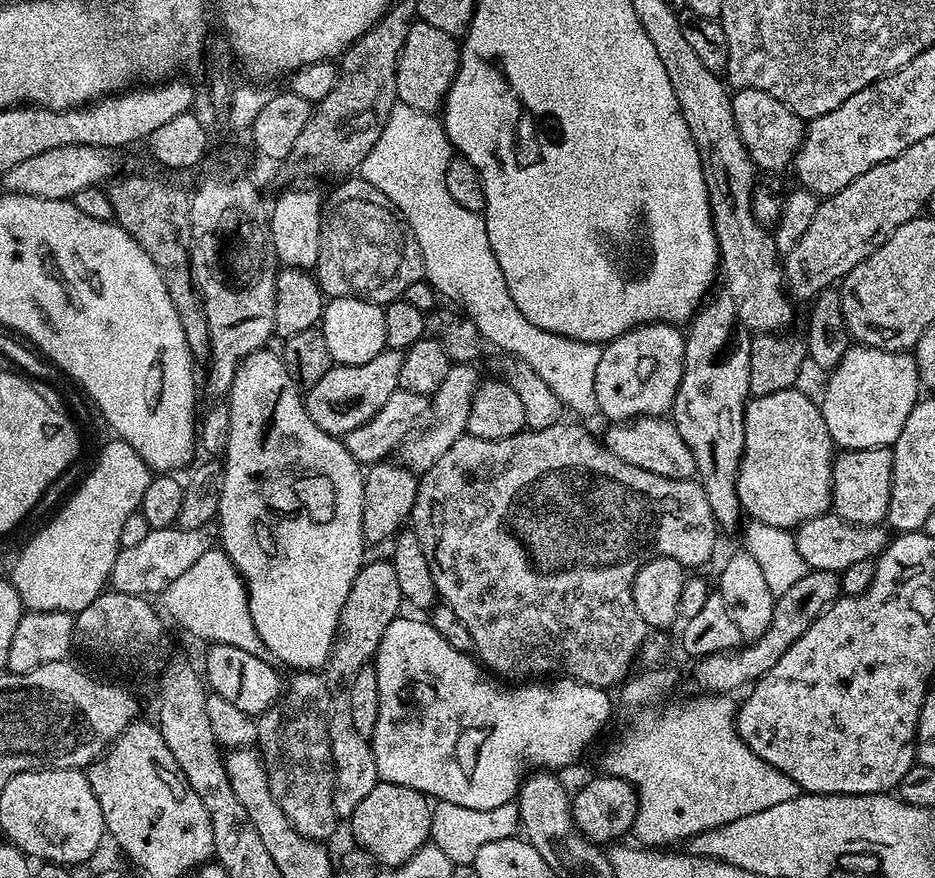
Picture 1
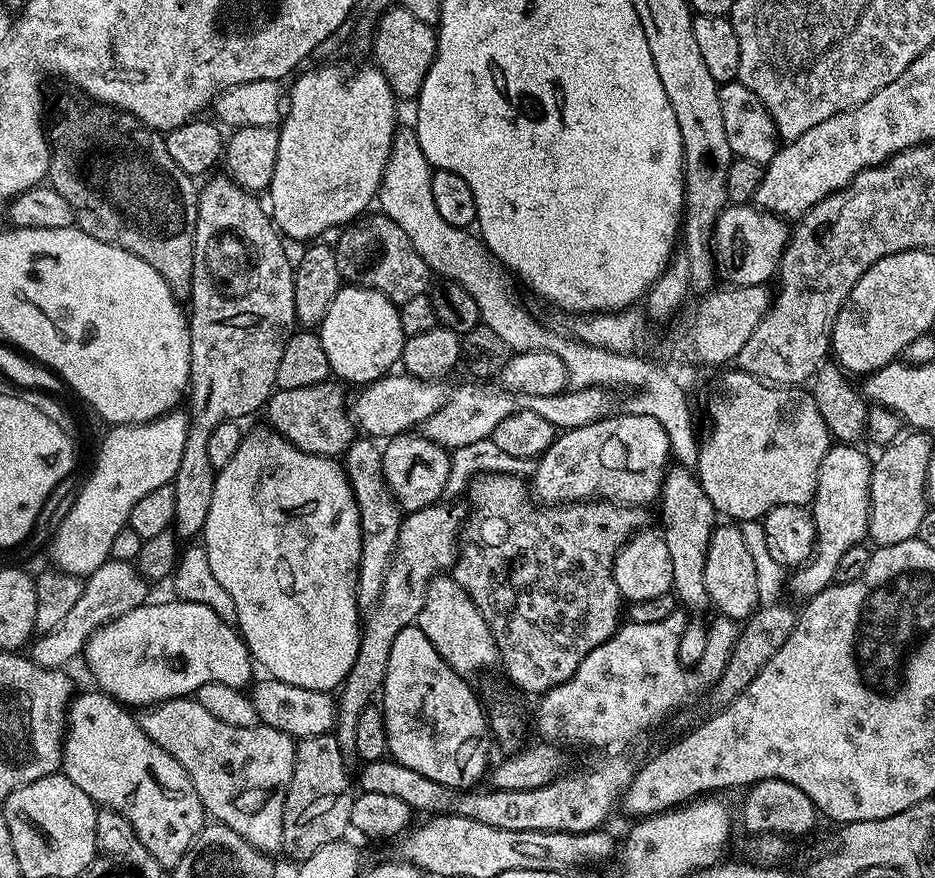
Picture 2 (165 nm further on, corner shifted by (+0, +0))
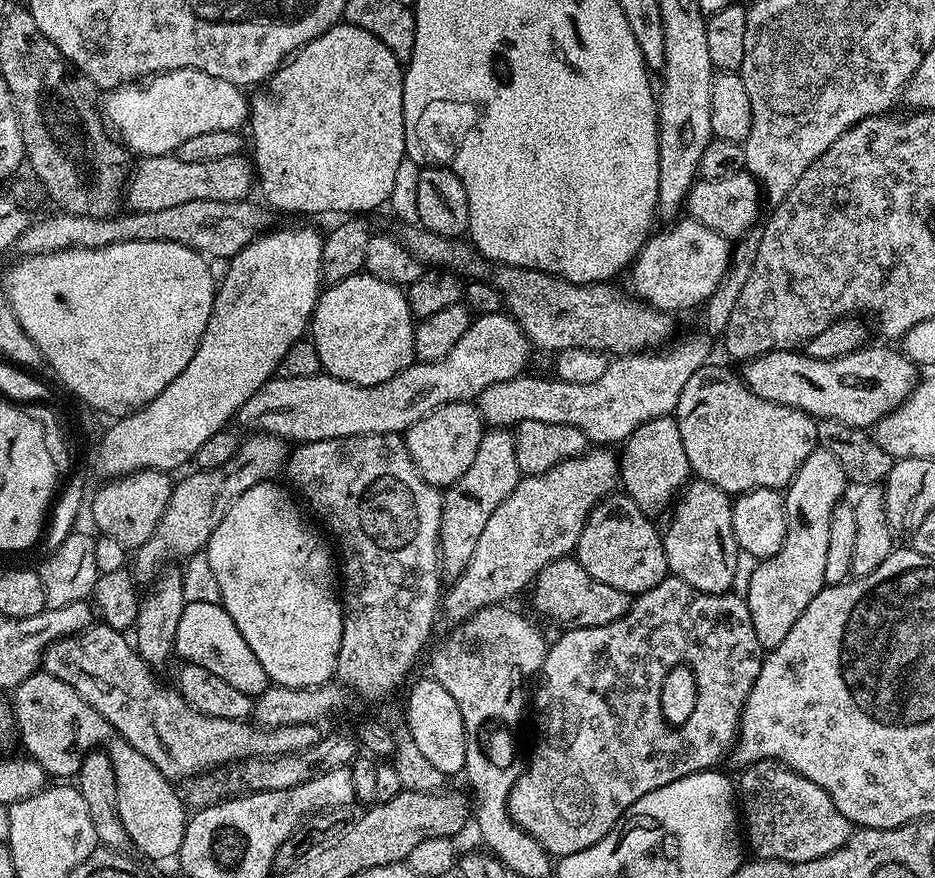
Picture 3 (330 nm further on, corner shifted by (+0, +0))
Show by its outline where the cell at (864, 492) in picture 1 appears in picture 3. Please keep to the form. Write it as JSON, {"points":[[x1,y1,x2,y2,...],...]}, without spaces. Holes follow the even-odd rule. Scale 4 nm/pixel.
{"points":[[817,446,802,462,798,474,794,474,784,492,784,505,786,506,786,542,782,542,782,550,770,558,759,561,750,580,746,595,750,618,754,622,754,634,758,634,761,648,771,650,786,639,790,634,790,626,802,618,802,610,814,602,814,598,825,588,826,578,826,549,830,542,830,514,834,514,834,506,838,506,845,499,844,491,850,488,848,475,842,470,838,458,830,454,830,450]]}

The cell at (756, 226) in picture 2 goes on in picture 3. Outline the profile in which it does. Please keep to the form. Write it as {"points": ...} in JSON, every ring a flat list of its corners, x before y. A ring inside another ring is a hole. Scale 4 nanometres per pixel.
{"points":[[681,218,673,226,665,228,668,228,665,232,657,231,649,236,632,261,631,291,637,300,643,300,659,312,677,314,687,308,699,309,705,300,712,297,714,290,718,290,727,274,728,265,732,263,733,245,729,237,691,218]]}

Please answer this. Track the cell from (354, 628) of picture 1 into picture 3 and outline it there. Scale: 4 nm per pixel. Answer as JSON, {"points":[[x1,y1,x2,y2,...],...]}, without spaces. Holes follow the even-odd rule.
{"points":[[502,428,485,431,478,446,478,454,474,454,474,462,470,462,466,474,462,474,462,478,458,478,458,482,454,482,443,493,440,566,445,581,457,580,466,570,466,562,470,562,473,556,474,546,478,546,478,538,486,527,490,514,494,514,494,510,498,510,498,506,506,502,506,498,521,479,515,435]]}

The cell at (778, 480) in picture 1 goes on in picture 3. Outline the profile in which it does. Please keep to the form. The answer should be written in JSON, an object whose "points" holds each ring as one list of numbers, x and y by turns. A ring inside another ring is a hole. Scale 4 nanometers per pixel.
{"points":[[715,362,705,364,693,374,690,382,686,382,686,386,682,386,674,415,693,473,729,494,753,492,756,488,787,489,802,462,806,462,808,455,818,446,817,421,813,417,800,408,782,406,778,402,760,398,744,385,737,373,735,376,730,369]]}

